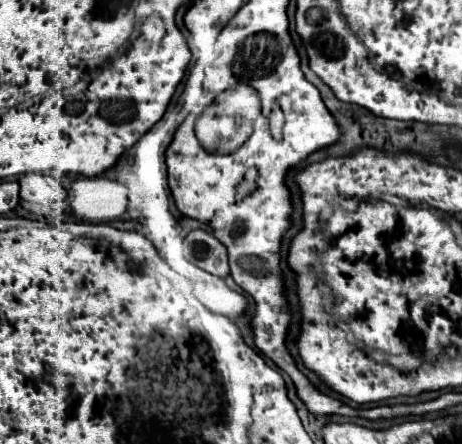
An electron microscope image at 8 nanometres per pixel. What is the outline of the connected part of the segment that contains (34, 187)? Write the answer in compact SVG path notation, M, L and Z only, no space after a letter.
M27 173L19 179L21 187L21 199L39 203L39 205L51 205L57 201L65 201L65 187L51 175L43 173Z

